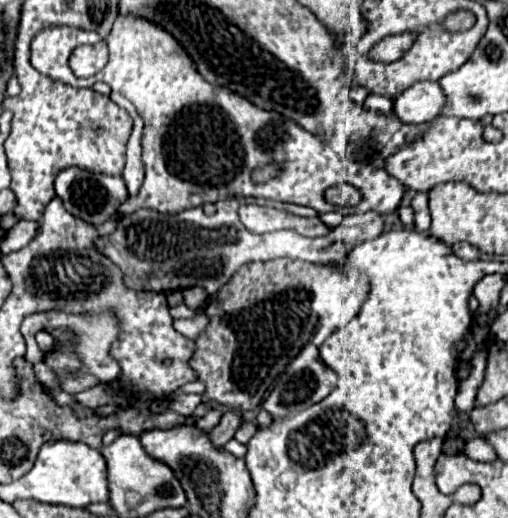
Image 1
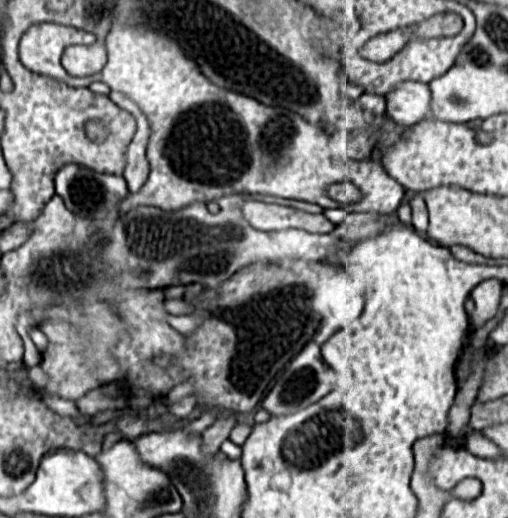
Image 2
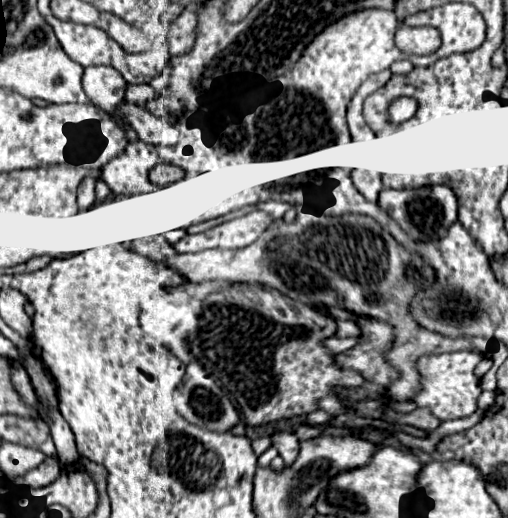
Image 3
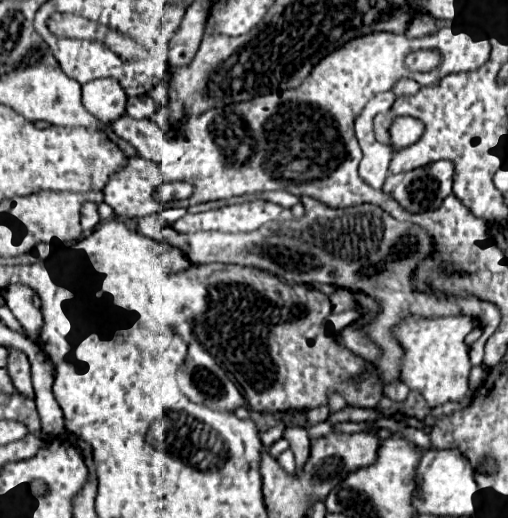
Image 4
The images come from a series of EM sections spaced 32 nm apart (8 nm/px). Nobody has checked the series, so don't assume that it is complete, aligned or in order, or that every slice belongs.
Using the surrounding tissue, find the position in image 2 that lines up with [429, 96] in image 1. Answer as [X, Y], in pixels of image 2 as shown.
[421, 98]

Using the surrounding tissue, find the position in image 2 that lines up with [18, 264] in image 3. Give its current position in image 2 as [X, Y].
[483, 254]

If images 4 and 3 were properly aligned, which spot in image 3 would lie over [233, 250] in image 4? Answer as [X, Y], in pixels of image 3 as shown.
[234, 268]

